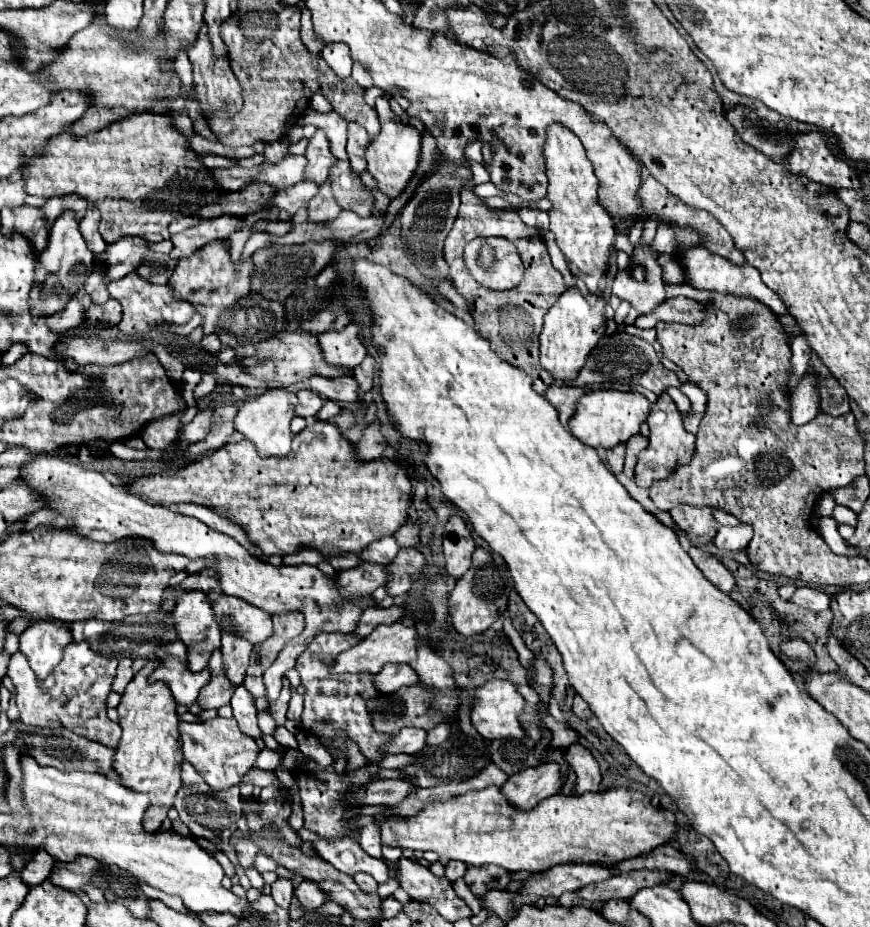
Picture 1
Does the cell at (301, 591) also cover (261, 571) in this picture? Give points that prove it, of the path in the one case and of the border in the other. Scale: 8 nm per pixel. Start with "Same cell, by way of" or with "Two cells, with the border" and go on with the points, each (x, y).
Same cell, by way of (300, 592)

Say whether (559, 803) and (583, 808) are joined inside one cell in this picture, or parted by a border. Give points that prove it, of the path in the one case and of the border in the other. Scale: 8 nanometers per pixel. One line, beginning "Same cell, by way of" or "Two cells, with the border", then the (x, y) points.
Same cell, by way of (572, 806)

